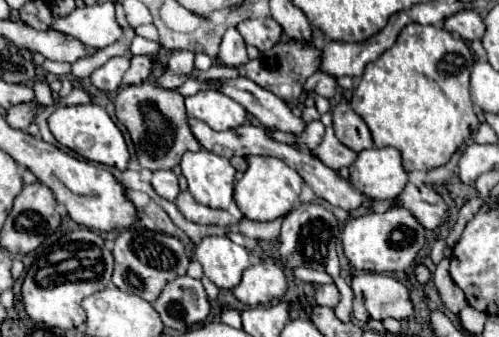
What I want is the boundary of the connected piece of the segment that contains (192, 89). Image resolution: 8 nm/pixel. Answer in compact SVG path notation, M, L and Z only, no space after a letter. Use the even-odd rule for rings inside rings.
M188 79L188 81L184 81L180 87L176 87L174 91L176 91L176 93L182 93L182 95L186 97L186 95L194 95L194 93L200 91L200 89L216 89L216 83L200 83L200 81L196 81L196 79Z

